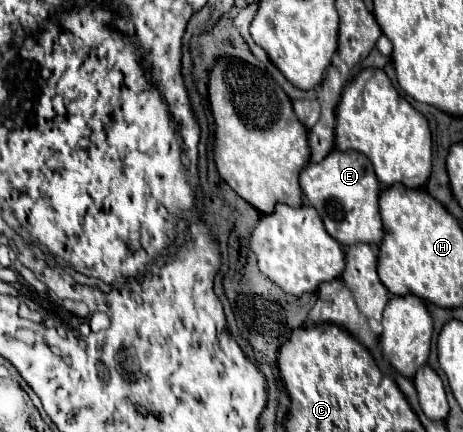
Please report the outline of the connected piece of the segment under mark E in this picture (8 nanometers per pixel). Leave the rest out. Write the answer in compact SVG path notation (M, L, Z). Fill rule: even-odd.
M332 150L326 156L326 160L318 164L308 164L300 172L300 186L308 202L316 208L318 216L322 218L326 232L334 240L338 240L344 246L354 242L380 244L384 236L380 208L378 208L380 186L370 160L366 160L362 152Z

